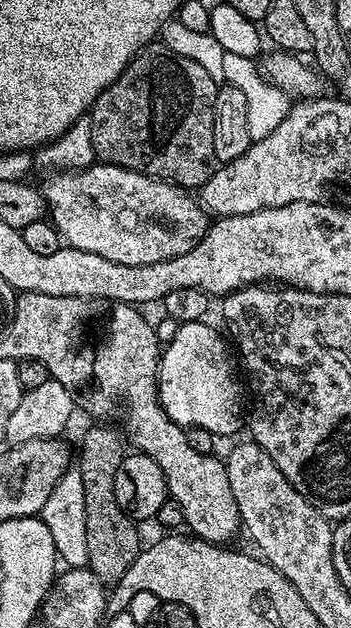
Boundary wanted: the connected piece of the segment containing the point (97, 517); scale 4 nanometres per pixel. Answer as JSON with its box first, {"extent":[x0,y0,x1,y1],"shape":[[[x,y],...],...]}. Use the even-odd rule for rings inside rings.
{"extent":[81,425,143,585],"shape":[[[93,425],[81,439],[81,480],[83,497],[87,497],[88,568],[106,585],[115,585],[127,573],[143,550],[138,524],[115,501],[115,475],[127,454],[122,432],[113,425]],[[126,447],[126,448],[125,448]],[[137,526],[137,527],[136,527]]]}

